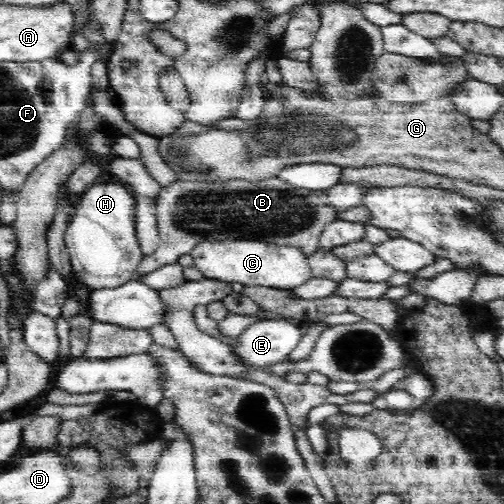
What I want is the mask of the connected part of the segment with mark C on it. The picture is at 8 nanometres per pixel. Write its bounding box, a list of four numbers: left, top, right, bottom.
[191,240,311,290]

